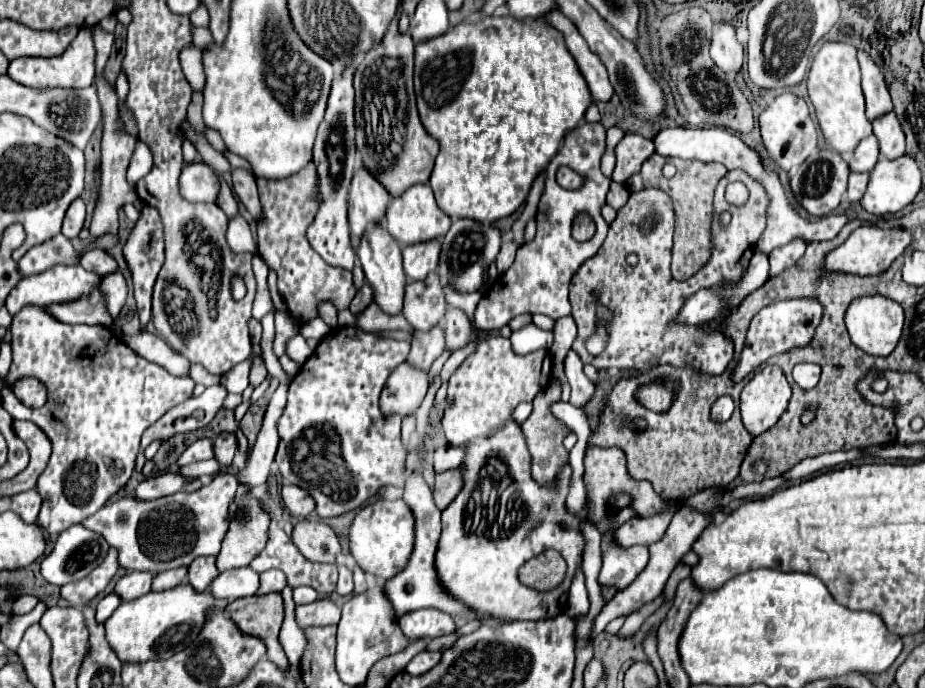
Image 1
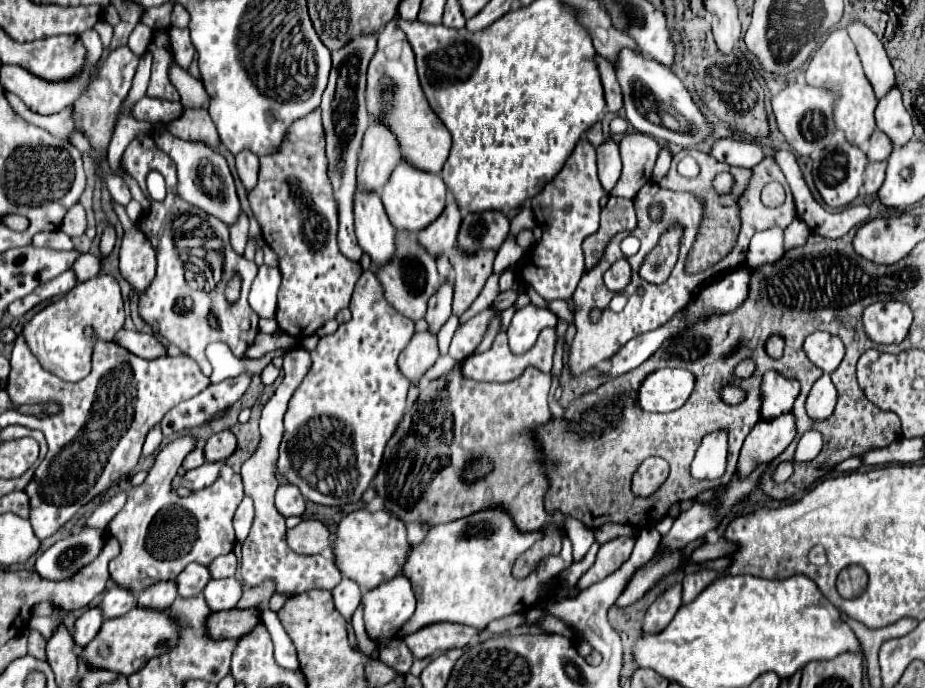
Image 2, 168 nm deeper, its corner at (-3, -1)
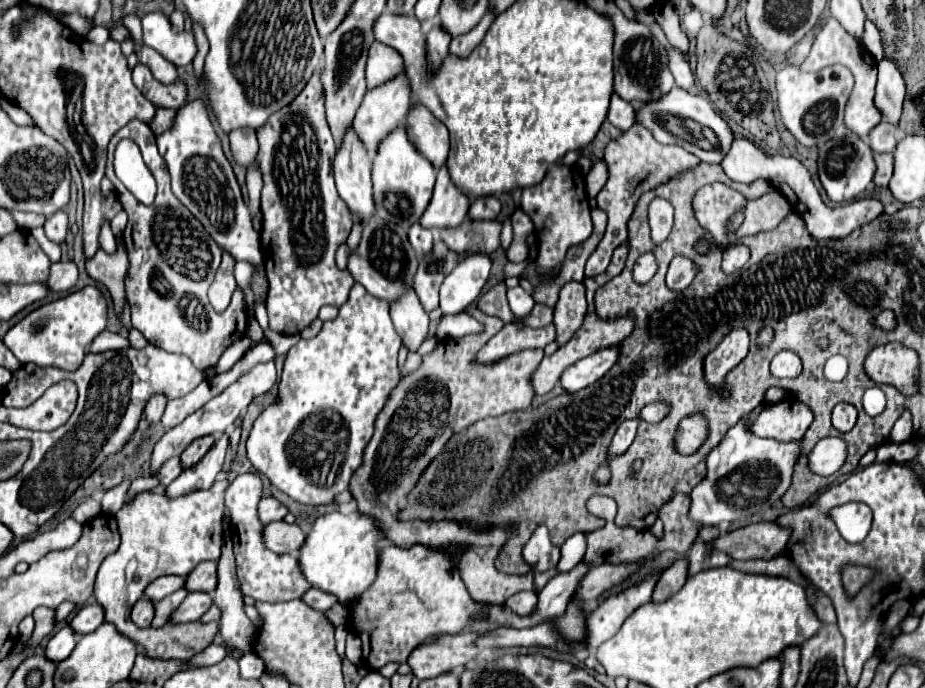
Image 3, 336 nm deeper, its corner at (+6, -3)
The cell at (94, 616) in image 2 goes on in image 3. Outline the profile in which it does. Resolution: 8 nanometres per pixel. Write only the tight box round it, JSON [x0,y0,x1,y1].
[46,626,76,662]

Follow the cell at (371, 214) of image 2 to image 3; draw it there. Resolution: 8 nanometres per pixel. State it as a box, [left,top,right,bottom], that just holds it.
[334,126,374,222]

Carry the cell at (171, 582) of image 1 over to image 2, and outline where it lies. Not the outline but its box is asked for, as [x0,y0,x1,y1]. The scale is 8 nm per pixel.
[139,580,177,610]

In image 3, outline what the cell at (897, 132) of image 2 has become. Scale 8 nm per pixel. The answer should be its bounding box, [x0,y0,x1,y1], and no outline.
[876,58,906,124]

